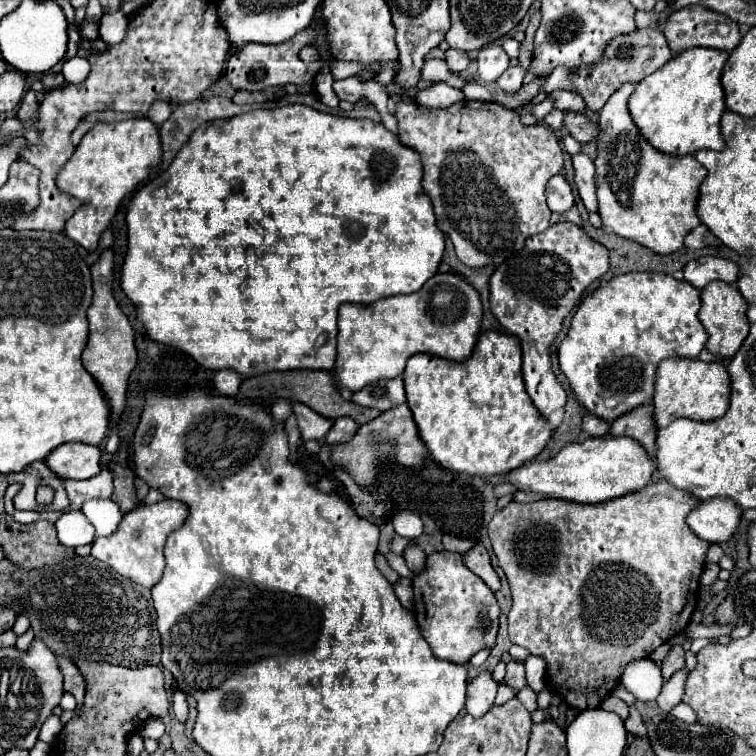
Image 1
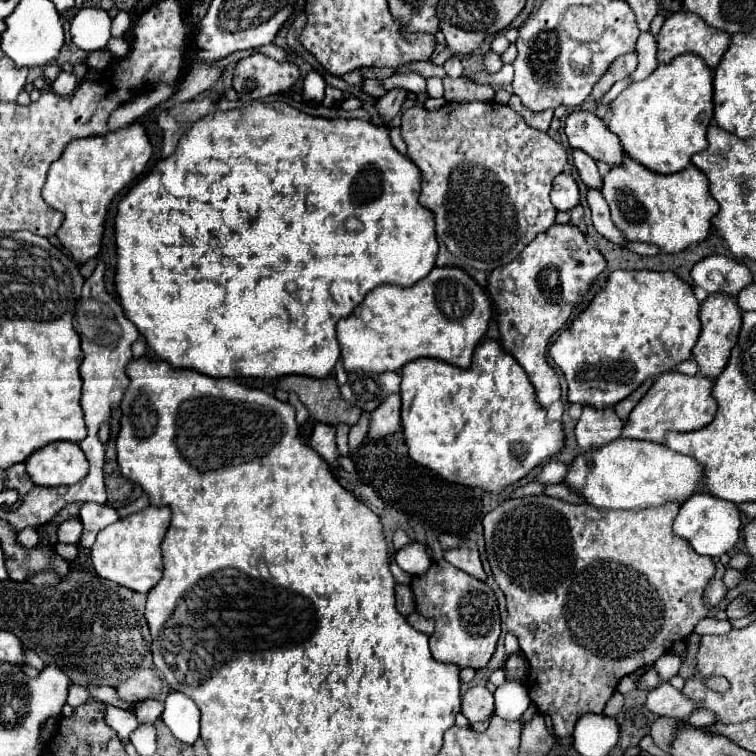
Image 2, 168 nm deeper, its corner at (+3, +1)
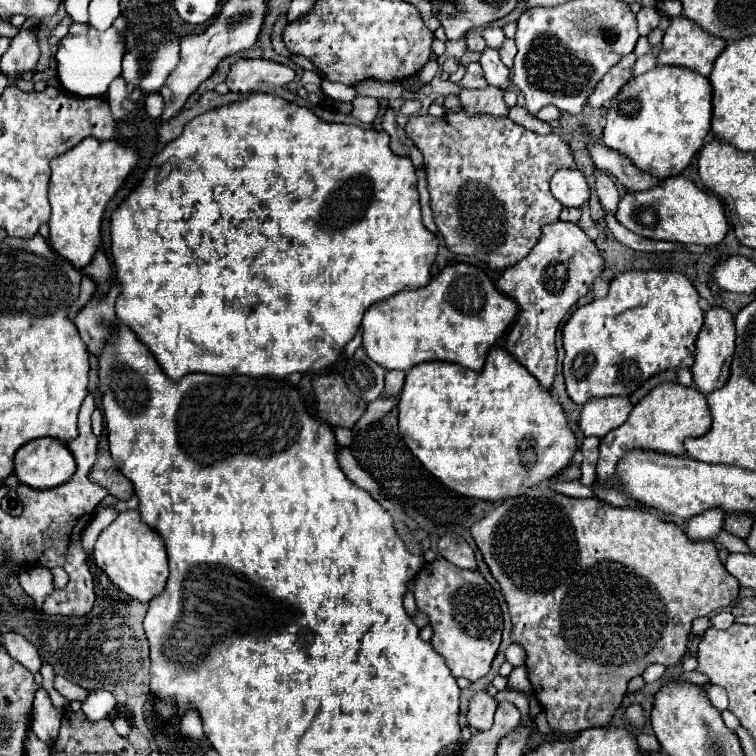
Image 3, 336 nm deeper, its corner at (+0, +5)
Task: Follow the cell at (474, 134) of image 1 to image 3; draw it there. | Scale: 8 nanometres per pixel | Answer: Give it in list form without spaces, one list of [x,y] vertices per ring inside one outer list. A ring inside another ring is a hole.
[[[465,112],[445,114],[443,118],[411,116],[405,132],[425,158],[433,218],[451,252],[473,256],[503,272],[531,252],[545,224],[559,220],[563,206],[551,196],[549,180],[557,170],[571,168],[573,154],[557,134],[541,136],[509,118],[467,116]]]

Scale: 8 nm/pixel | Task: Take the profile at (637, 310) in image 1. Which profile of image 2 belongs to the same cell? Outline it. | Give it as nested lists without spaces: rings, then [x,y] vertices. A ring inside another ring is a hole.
[[[616,270],[610,274],[608,284],[600,290],[588,308],[574,318],[568,330],[560,332],[550,348],[550,356],[556,366],[564,372],[568,382],[568,400],[598,410],[612,408],[620,400],[628,398],[644,380],[654,378],[676,364],[692,356],[692,348],[698,342],[700,302],[692,294],[692,288],[672,272],[652,270]]]

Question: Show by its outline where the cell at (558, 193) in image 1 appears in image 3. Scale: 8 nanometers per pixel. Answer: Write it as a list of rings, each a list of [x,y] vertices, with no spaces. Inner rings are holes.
[[[559,170],[551,178],[551,192],[563,206],[583,206],[589,200],[589,184],[581,170]]]

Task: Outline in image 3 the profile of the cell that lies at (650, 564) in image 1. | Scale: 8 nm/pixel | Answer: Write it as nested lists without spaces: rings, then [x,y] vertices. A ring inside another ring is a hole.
[[[535,486],[527,492],[523,492],[521,496],[501,502],[501,506],[497,506],[491,514],[487,514],[483,520],[475,522],[471,526],[471,536],[477,544],[477,548],[481,550],[483,560],[487,562],[493,578],[501,586],[501,594],[509,606],[509,614],[513,620],[511,640],[515,644],[523,646],[523,650],[527,654],[525,666],[529,672],[529,680],[533,684],[533,692],[535,692],[537,700],[541,702],[541,706],[547,714],[549,726],[553,730],[559,730],[559,732],[581,732],[581,730],[595,728],[595,726],[607,726],[613,712],[619,708],[619,704],[627,692],[629,680],[633,676],[643,674],[643,670],[655,662],[663,664],[663,666],[679,664],[685,656],[685,650],[687,650],[693,620],[699,616],[709,616],[715,610],[727,608],[739,594],[739,582],[731,574],[727,574],[725,566],[719,560],[717,548],[711,540],[693,542],[683,534],[683,530],[679,530],[677,524],[663,522],[647,510],[613,508],[611,504],[589,506],[589,498],[583,498],[583,500],[581,498],[567,498],[567,496],[551,490],[549,486]]]

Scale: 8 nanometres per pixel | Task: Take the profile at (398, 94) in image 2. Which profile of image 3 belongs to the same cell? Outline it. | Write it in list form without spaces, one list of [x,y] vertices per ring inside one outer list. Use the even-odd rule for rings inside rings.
[[[387,110],[387,112],[385,112],[385,116],[383,116],[383,128],[385,128],[385,132],[391,136],[391,150],[393,150],[397,156],[411,158],[411,162],[415,164],[415,170],[421,170],[421,168],[423,168],[423,156],[421,156],[421,152],[417,150],[417,146],[407,138],[405,130],[395,122],[393,110]]]

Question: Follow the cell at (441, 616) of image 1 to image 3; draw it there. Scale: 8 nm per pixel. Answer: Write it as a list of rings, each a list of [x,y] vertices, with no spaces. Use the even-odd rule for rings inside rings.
[[[437,558],[415,576],[413,594],[417,608],[431,618],[431,644],[445,658],[451,674],[471,682],[483,678],[491,670],[503,630],[501,608],[487,580],[477,570],[461,570],[445,558]]]

